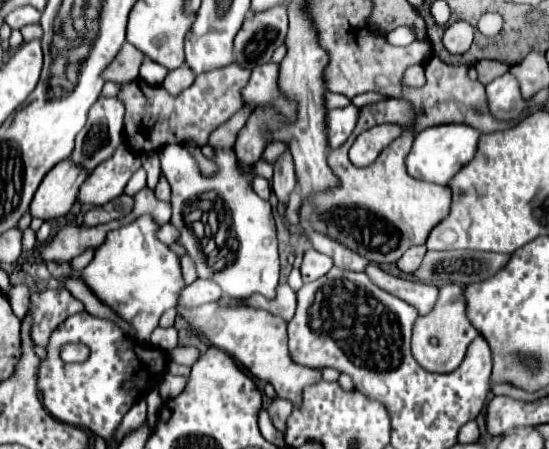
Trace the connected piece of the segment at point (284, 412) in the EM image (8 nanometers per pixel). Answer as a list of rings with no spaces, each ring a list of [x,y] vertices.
[[[275,398],[269,404],[267,412],[269,412],[269,418],[277,430],[281,430],[281,432],[285,430],[285,420],[291,414],[291,408],[293,408],[293,404],[289,400],[283,400],[283,398]]]

